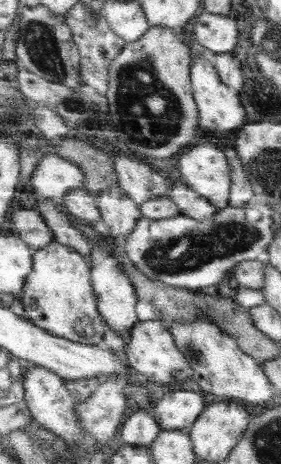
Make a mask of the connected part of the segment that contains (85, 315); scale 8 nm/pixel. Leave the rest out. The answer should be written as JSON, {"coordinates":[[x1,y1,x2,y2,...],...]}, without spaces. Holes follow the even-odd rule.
{"coordinates":[[54,241,50,247,38,250,34,253,34,271,30,273,20,298,26,319,56,337,65,337,81,344,106,347,106,322,98,309,91,273,89,260,66,245],[82,321,91,323,93,336,80,335,76,331,76,325]]}

